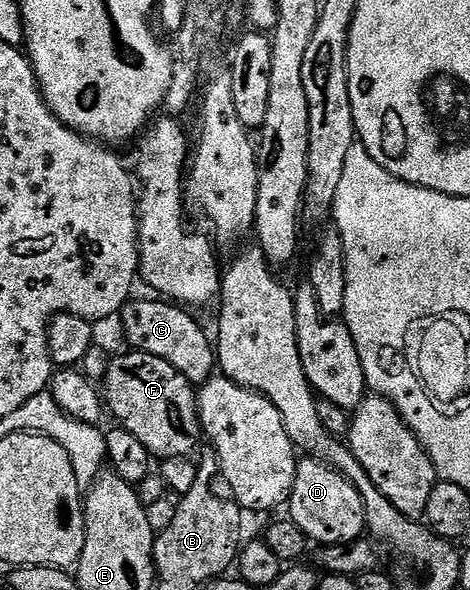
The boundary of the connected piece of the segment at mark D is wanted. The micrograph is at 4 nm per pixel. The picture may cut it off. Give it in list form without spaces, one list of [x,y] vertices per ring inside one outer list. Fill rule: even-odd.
[[[304,457],[297,462],[292,496],[286,504],[291,522],[316,545],[346,545],[365,534],[364,506],[358,489],[334,467],[315,458]]]

